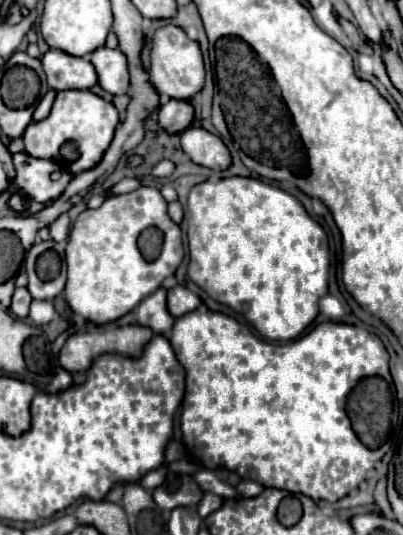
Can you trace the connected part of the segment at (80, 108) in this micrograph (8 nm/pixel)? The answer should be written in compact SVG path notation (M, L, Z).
M58 91L50 115L40 123L30 123L22 139L26 145L26 153L42 159L56 159L60 153L60 147L66 141L74 141L78 145L80 155L74 163L70 163L68 171L78 175L86 169L92 169L102 159L102 153L108 149L114 137L114 129L118 121L120 119L118 119L116 107L98 95L90 91Z

